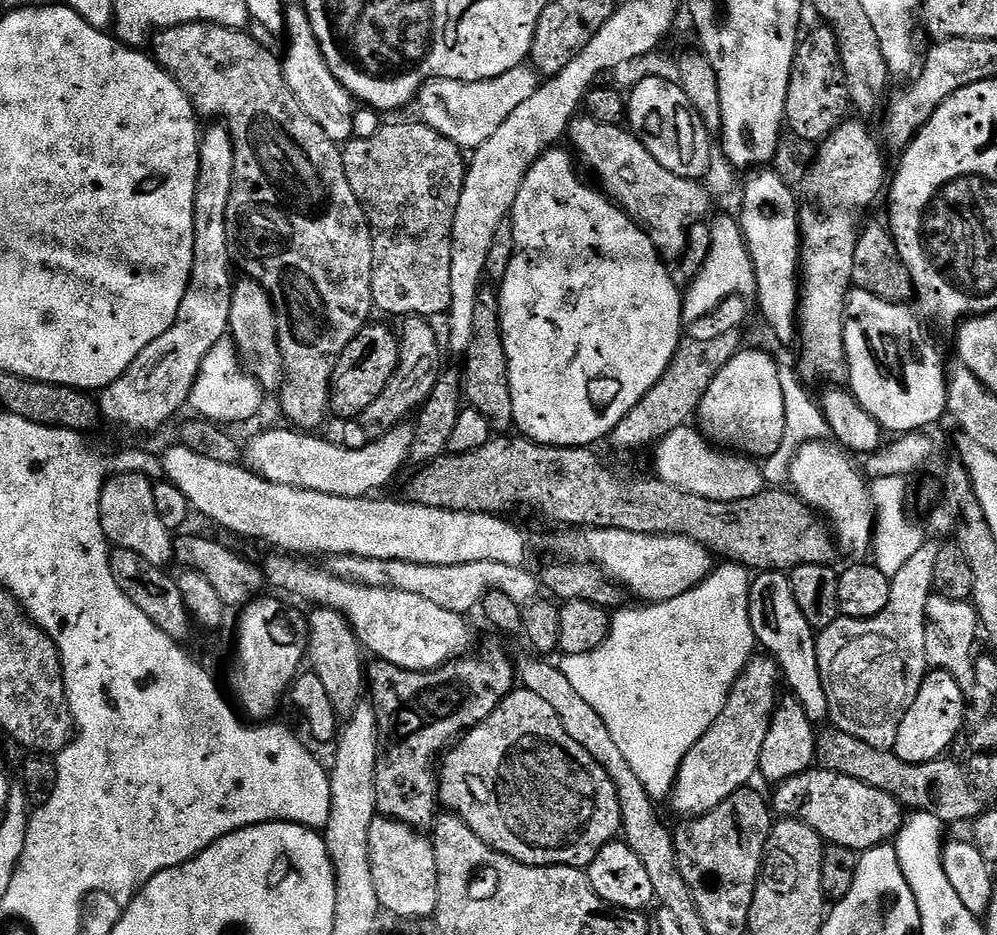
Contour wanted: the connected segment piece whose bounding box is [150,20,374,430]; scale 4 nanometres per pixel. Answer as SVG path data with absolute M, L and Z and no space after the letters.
M201 20L194 22L193 24L178 24L173 28L161 28L151 37L152 48L150 47L151 55L154 57L157 64L160 67L165 68L166 71L170 74L170 78L174 78L174 82L178 82L178 86L182 86L182 90L186 94L186 98L192 103L192 108L194 111L199 114L201 117L204 116L216 116L212 118L222 118L223 123L226 125L227 130L230 135L232 135L232 150L234 152L234 168L233 168L233 181L232 181L232 192L229 194L228 205L226 206L226 238L228 239L228 255L230 257L231 263L236 264L241 268L243 275L250 280L256 280L257 283L264 288L269 299L272 300L272 309L276 312L276 337L278 338L278 346L280 347L280 354L282 362L284 363L284 377L280 381L280 386L278 389L278 395L280 395L280 408L284 411L284 416L289 425L296 430L320 430L320 427L324 424L324 419L329 419L330 409L328 406L328 381L332 378L332 363L335 357L340 355L340 351L357 336L360 331L369 323L370 315L374 312L374 307L372 303L371 296L371 268L372 268L372 241L373 233L371 231L365 230L366 232L360 233L358 229L352 225L352 212L348 209L348 202L350 203L350 196L345 189L348 187L347 176L343 170L343 158L341 156L341 149L338 147L337 141L326 138L326 134L323 130L315 124L313 120L309 120L308 116L302 110L302 106L298 106L298 98L294 98L294 94L291 90L288 89L288 83L284 81L284 70L281 64L281 61L276 60L276 56L268 48L263 48L258 41L255 40L252 36L247 36L249 33L247 31L241 30L239 28L227 28L221 24L203 24Z

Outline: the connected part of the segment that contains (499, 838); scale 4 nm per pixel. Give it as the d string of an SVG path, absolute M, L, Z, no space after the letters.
M521 687L509 692L483 722L475 724L443 753L438 764L438 800L443 807L444 804L448 807L445 809L451 815L458 816L462 822L466 822L466 826L470 826L470 830L474 830L474 834L478 834L478 838L482 838L482 842L489 844L495 852L539 868L587 869L588 864L594 862L598 850L602 850L604 844L615 841L621 831L620 803L616 787L610 782L606 770L602 770L602 766L598 766L598 762L594 762L594 758L590 758L590 754L586 754L586 750L582 750L582 746L578 746L578 742L574 742L574 738L570 738L566 730L562 730L562 722L558 722L554 710L550 710L547 702L542 702L538 694Z

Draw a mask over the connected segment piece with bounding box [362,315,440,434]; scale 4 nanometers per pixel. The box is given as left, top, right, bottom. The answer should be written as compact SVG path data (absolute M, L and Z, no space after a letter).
M408 315L403 317L401 324L404 325L398 328L396 369L380 396L362 417L364 427L376 434L397 427L407 412L415 413L424 403L424 399L432 393L433 385L438 382L436 367L440 364L440 344L436 341L435 330L428 325L431 323L423 316Z

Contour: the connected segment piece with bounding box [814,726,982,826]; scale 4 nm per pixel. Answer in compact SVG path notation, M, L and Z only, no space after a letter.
M831 726L825 727L824 730L824 733L821 731L816 737L814 760L826 771L846 774L846 778L858 778L858 782L866 782L866 786L874 786L874 790L882 790L893 796L905 809L928 812L945 826L960 824L963 820L971 822L980 815L981 797L974 791L963 763L955 764L954 761L948 760L949 758L921 764L902 762L902 758L898 758L895 751L866 746L866 742L839 732Z

